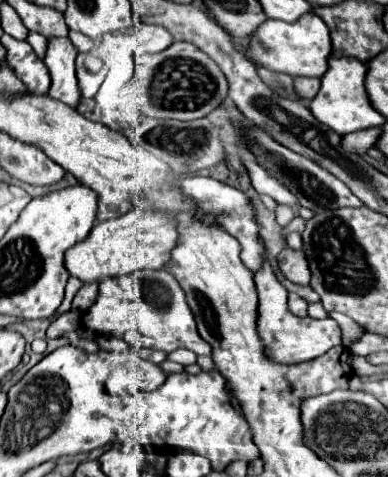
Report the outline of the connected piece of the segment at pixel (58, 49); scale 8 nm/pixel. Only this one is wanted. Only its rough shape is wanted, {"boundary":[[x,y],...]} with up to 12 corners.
{"boundary":[[49,37],[45,65],[49,97],[79,105],[77,47],[69,37]]}

